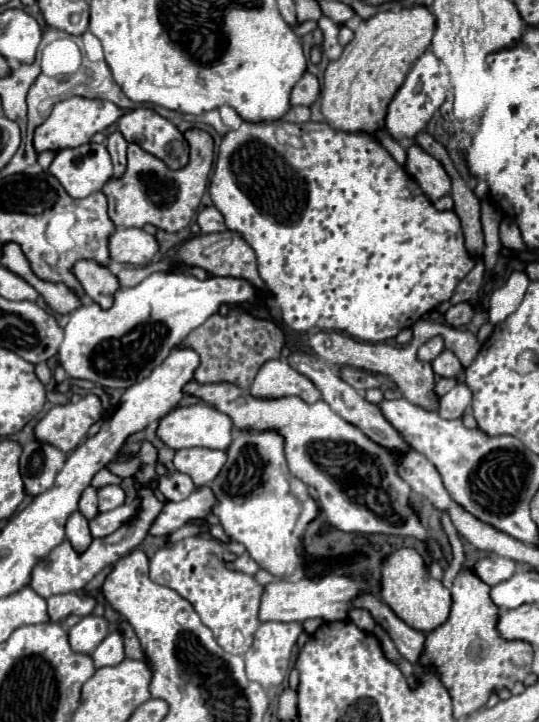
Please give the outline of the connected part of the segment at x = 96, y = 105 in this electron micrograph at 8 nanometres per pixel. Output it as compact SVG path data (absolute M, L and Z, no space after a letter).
M71 97L67 101L61 101L55 105L53 113L49 115L49 119L39 125L35 129L35 149L37 153L43 153L47 149L53 151L61 151L61 149L69 149L69 147L79 147L83 143L89 143L89 139L99 133L105 131L109 125L113 125L121 115L125 113L125 109L117 107L111 101L101 101L101 99L83 99L83 97Z

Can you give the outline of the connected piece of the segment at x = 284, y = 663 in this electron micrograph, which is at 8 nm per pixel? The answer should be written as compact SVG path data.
M261 623L251 649L245 653L247 677L263 687L281 685L287 677L291 653L301 631L301 623Z

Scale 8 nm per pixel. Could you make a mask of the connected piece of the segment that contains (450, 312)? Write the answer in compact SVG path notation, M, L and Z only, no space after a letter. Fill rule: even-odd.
M467 301L463 303L457 303L457 305L451 305L445 313L445 321L451 325L451 327L463 327L471 321L471 317L475 315L475 307Z

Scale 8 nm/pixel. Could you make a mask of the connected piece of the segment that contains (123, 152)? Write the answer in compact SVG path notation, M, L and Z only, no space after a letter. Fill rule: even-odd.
M115 131L115 133L109 135L107 149L109 149L109 153L111 153L113 167L115 167L113 177L119 179L119 177L123 177L125 167L127 167L127 141L123 139L123 135L121 135L119 131Z

